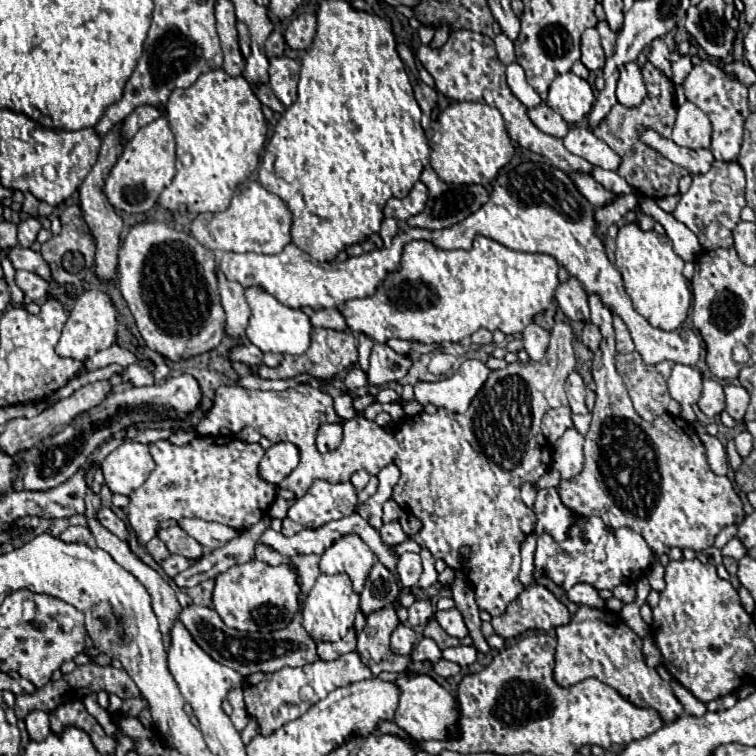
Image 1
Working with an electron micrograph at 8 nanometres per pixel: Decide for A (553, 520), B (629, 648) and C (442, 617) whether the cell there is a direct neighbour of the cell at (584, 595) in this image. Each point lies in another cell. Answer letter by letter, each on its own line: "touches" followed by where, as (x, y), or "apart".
A: apart
B: touches (592, 606)
C: apart

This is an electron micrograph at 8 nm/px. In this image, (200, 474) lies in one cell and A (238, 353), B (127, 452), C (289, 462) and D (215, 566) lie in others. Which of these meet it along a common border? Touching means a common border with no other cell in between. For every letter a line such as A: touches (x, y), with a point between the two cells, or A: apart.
A: apart
B: touches (149, 473)
C: touches (261, 475)
D: touches (255, 523)

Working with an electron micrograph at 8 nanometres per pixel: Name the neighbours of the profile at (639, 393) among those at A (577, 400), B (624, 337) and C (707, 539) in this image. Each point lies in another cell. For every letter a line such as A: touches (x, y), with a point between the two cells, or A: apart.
A: apart
B: touches (625, 352)
C: touches (629, 395)

